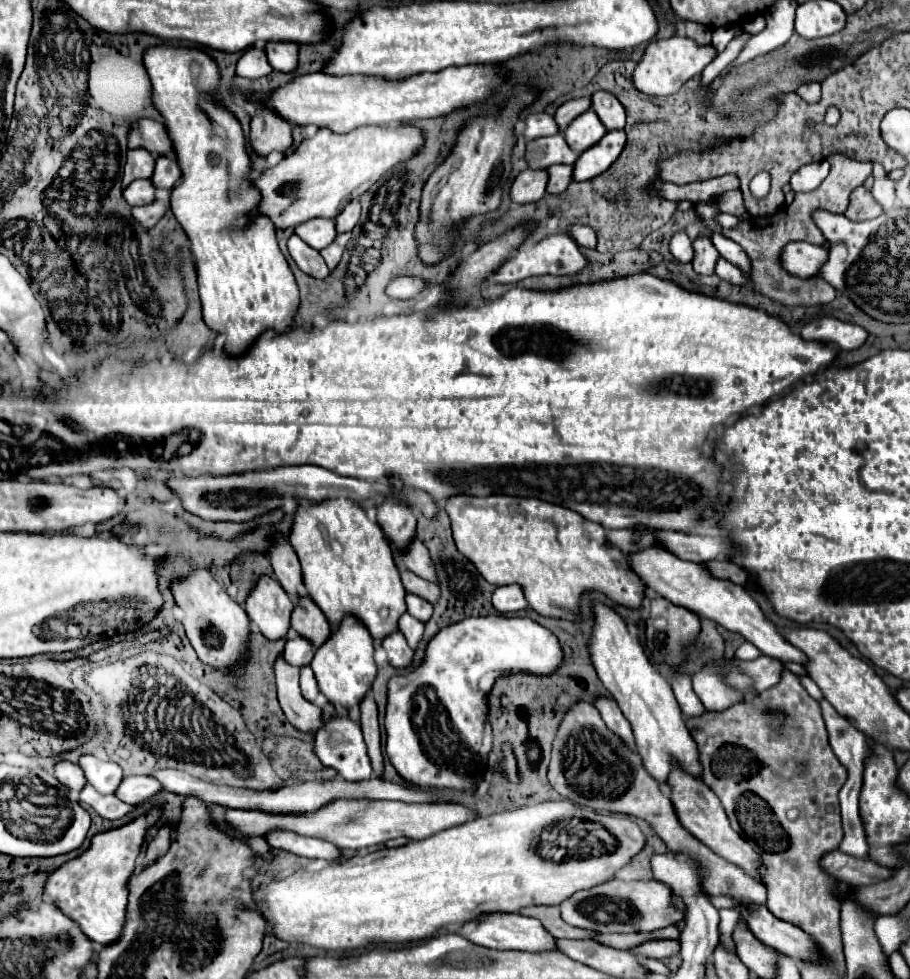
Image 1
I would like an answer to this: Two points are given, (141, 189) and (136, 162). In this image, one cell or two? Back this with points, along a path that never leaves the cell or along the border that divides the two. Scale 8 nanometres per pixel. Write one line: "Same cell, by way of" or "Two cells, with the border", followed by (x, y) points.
Two cells, with the border (122, 190), (127, 189), (127, 187), (137, 179), (151, 180)

